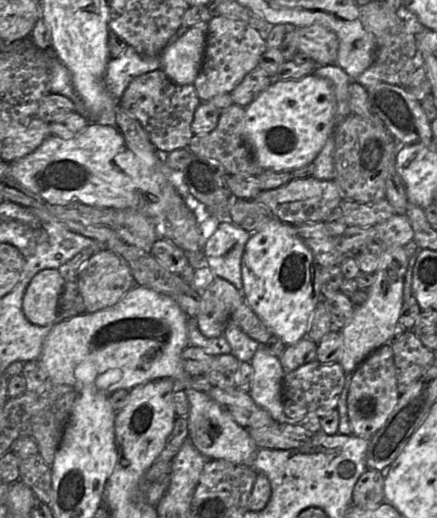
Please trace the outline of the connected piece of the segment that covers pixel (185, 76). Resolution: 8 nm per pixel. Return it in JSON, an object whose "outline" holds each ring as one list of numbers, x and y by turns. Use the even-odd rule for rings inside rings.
{"outline":[[207,23,189,28,160,54,162,70,176,84,193,84,201,69,206,47]]}

